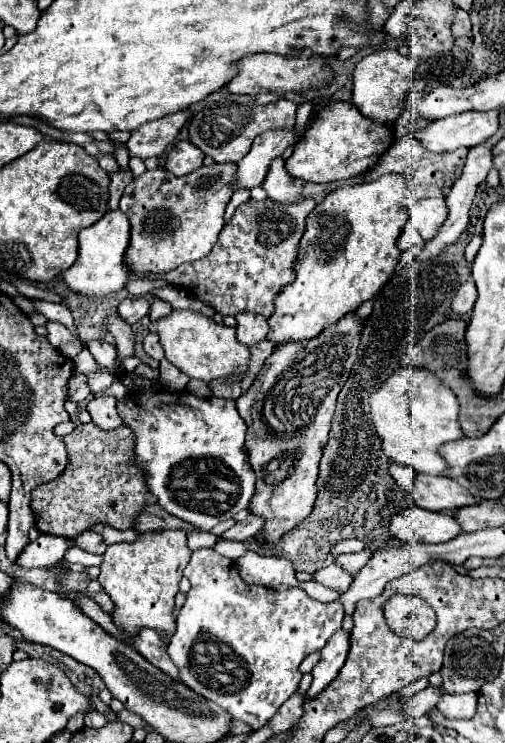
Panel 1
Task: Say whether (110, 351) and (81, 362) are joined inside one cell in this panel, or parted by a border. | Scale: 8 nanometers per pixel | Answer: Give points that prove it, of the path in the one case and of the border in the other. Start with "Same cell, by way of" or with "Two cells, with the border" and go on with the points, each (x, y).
Two cells, with the border (86, 346), (88, 350), (91, 352), (92, 356), (94, 356), (94, 360), (96, 360), (98, 366), (101, 366), (107, 371)

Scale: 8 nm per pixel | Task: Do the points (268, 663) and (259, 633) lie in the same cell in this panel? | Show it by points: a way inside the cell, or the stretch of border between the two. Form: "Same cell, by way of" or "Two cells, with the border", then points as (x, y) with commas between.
Same cell, by way of (270, 663), (269, 638)

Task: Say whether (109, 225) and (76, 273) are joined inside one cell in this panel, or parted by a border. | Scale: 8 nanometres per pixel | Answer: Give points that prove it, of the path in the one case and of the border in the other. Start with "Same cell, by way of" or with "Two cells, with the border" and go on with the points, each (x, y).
Same cell, by way of (97, 252)

